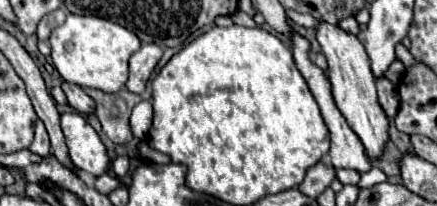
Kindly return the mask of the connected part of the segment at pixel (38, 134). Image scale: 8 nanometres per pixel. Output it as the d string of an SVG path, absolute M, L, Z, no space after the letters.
M41 121L35 123L35 139L29 147L31 153L35 155L41 155L41 157L47 157L51 153L51 143L49 143L49 137L47 137L47 131L45 131L45 125Z

